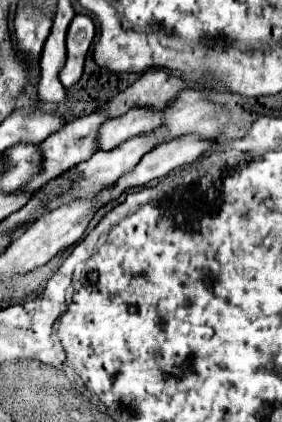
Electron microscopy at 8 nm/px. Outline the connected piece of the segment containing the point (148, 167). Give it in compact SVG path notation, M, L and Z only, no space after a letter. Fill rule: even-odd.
M189 135L155 147L135 165L135 169L127 171L119 181L113 183L113 199L119 199L119 195L131 187L143 187L155 179L163 179L173 169L193 163L199 155L203 155L209 149L209 145L211 141L203 141L197 135Z

